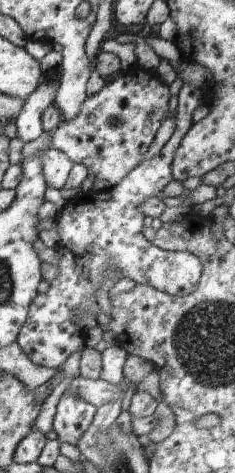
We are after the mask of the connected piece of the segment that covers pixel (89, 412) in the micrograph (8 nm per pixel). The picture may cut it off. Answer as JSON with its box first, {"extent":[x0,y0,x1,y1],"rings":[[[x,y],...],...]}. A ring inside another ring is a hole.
{"extent":[53,393,97,447],"rings":[[[66,393],[57,405],[53,429],[63,447],[68,444],[78,446],[78,441],[90,427],[97,407],[80,401],[76,393]]]}

